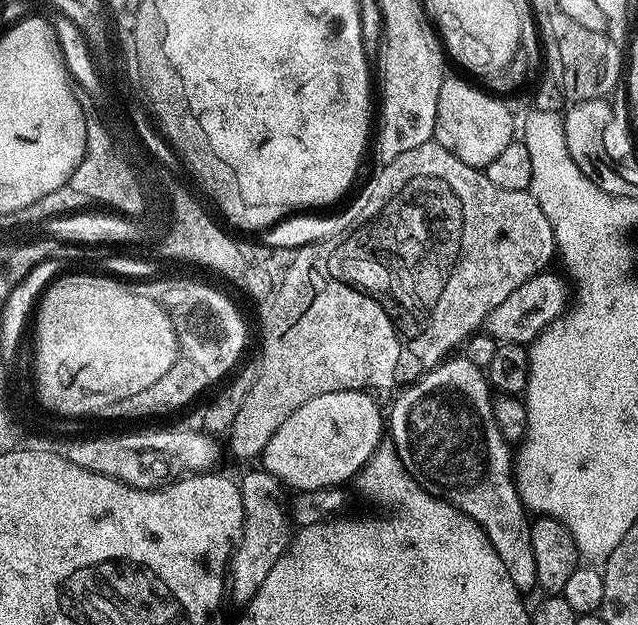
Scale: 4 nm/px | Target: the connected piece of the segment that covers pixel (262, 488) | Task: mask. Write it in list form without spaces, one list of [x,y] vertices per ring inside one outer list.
[[[264,470],[249,472],[245,477],[240,477],[239,487],[245,511],[245,529],[241,532],[241,543],[237,545],[231,557],[231,600],[234,600],[238,606],[244,606],[257,593],[259,586],[263,586],[263,578],[271,574],[271,566],[275,566],[275,562],[279,562],[281,555],[288,550],[289,543],[293,541],[295,535],[295,520],[287,504],[285,506],[277,497],[283,491],[281,481],[270,472]]]

